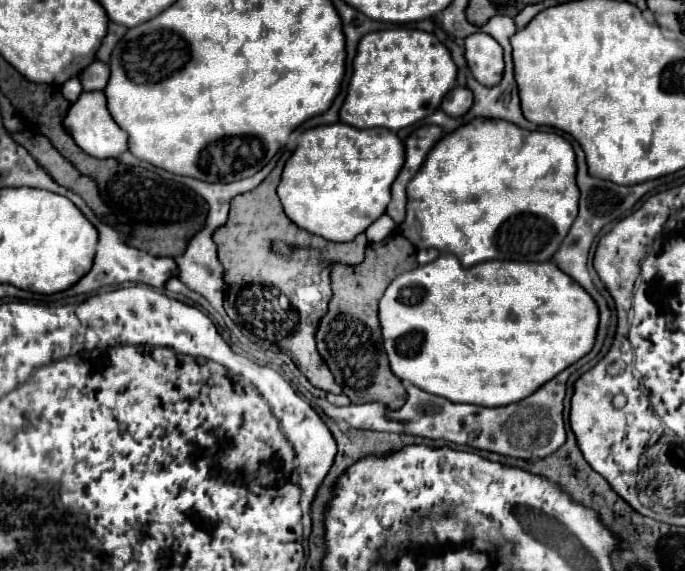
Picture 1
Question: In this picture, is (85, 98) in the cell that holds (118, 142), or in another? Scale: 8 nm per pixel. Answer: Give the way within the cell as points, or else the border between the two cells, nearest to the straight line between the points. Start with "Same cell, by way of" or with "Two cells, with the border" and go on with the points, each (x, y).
Same cell, by way of (99, 115)

